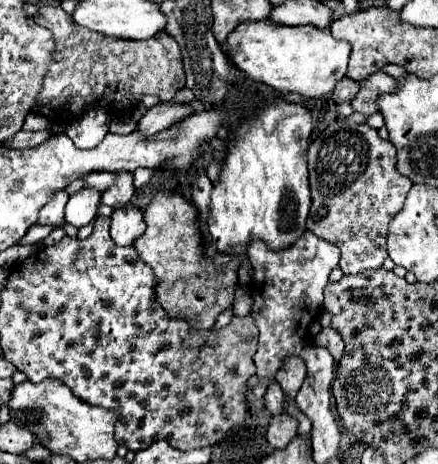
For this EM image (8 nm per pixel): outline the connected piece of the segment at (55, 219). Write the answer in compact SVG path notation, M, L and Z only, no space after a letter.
M65 191L55 193L53 199L39 211L39 225L59 225L63 221L63 207L67 199L69 195Z

